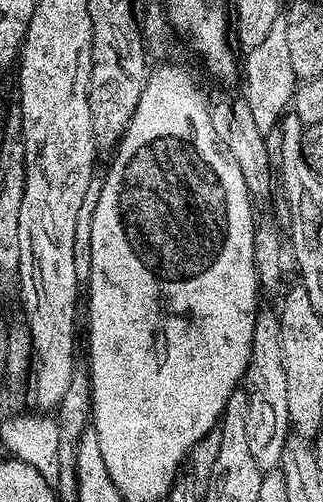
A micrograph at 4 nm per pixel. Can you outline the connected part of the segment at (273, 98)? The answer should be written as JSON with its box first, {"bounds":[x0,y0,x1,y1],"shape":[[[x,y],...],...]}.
{"bounds":[243,21,299,135],"shape":[[[284,21],[271,24],[271,32],[267,32],[267,40],[255,44],[244,55],[245,58],[245,96],[243,102],[249,106],[255,125],[263,135],[278,129],[279,121],[292,103],[293,92],[299,79],[295,76],[295,68],[291,68],[291,47],[287,45],[287,28]]]}

